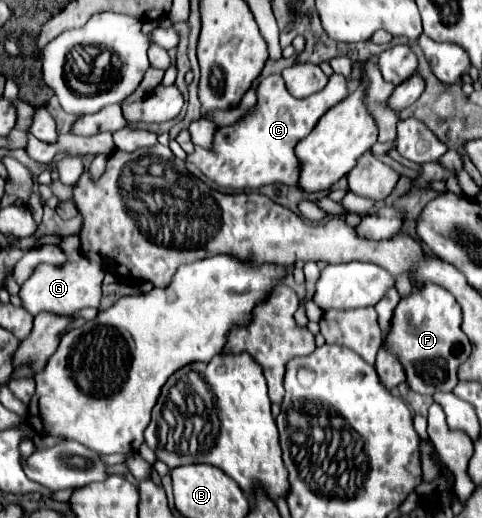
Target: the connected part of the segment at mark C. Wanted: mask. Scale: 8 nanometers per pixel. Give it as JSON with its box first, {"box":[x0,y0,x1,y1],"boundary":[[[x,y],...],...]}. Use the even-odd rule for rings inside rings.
{"box":[186,74,348,188],"boundary":[[[272,74],[264,78],[258,86],[258,104],[256,112],[246,116],[234,126],[218,128],[214,138],[214,150],[196,148],[186,160],[192,162],[208,180],[216,182],[222,188],[260,188],[266,184],[288,184],[296,186],[300,176],[300,162],[294,152],[296,144],[306,138],[320,116],[328,112],[334,104],[348,96],[346,78],[340,74],[332,74],[330,82],[324,90],[308,96],[308,98],[294,98],[284,86],[280,74]]]}

